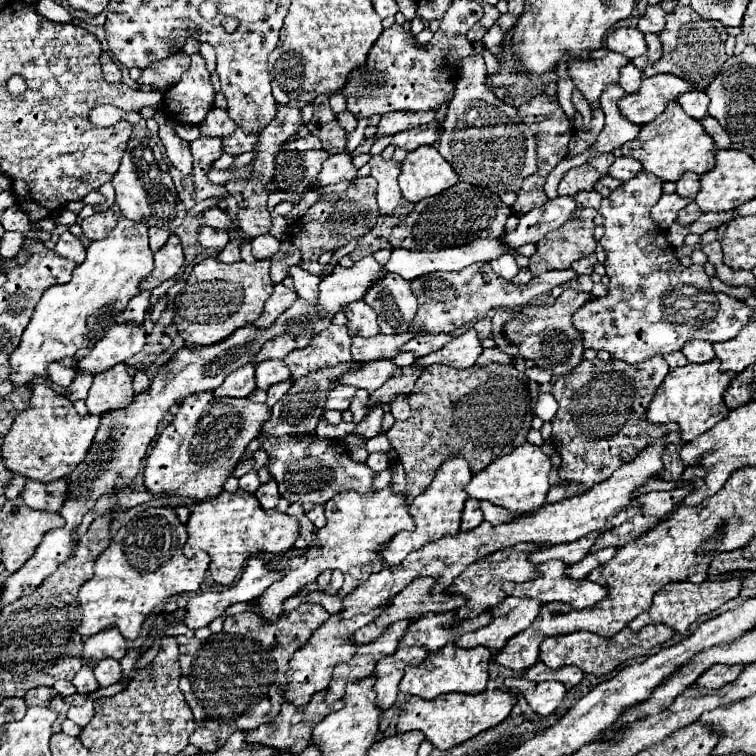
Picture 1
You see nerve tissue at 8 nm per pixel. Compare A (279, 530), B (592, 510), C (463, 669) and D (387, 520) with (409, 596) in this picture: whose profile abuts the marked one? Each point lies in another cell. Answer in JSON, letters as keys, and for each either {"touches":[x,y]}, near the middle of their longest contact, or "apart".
{"A":"apart","B":{"touches":[413,580]},"C":"apart","D":"apart"}

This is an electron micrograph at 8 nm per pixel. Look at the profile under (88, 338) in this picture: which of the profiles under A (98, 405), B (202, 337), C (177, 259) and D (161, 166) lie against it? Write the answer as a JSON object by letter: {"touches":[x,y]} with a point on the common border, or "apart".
{"A":"apart","B":"apart","C":{"touches":[151,269]},"D":{"touches":[135,220]}}

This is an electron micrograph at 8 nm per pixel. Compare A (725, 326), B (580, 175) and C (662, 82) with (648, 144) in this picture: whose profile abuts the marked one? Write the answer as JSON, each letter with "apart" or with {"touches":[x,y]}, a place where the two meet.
{"A":{"touches":[653,174]},"B":"apart","C":{"touches":[659,114]}}

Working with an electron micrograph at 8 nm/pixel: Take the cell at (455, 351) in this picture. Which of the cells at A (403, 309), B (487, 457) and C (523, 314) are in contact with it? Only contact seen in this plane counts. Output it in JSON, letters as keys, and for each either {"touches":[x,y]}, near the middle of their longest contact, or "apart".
{"A":"apart","B":{"touches":[450,366]},"C":"apart"}

